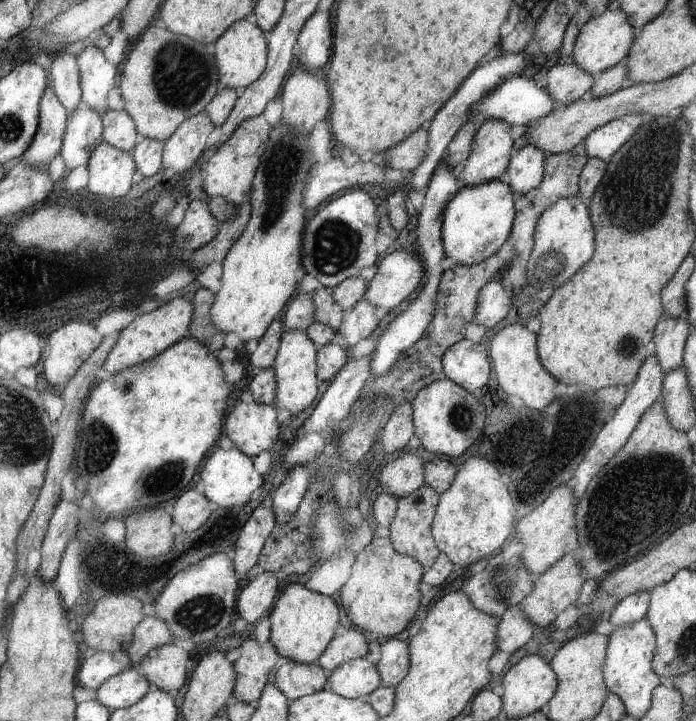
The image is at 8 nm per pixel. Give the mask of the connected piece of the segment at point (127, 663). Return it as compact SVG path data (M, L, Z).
M97 651L90 658L84 659L79 672L79 683L84 688L98 688L109 678L134 667L133 660L126 651L111 653Z

